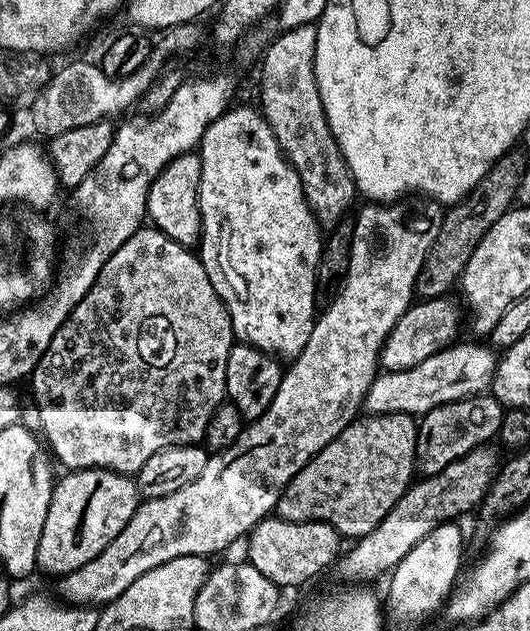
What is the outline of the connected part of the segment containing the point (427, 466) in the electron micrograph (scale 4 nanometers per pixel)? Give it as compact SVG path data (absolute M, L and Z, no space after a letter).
M492 395L465 397L462 401L443 403L429 410L417 426L416 472L421 477L430 477L465 457L471 450L492 442L500 434L504 414L505 409Z

